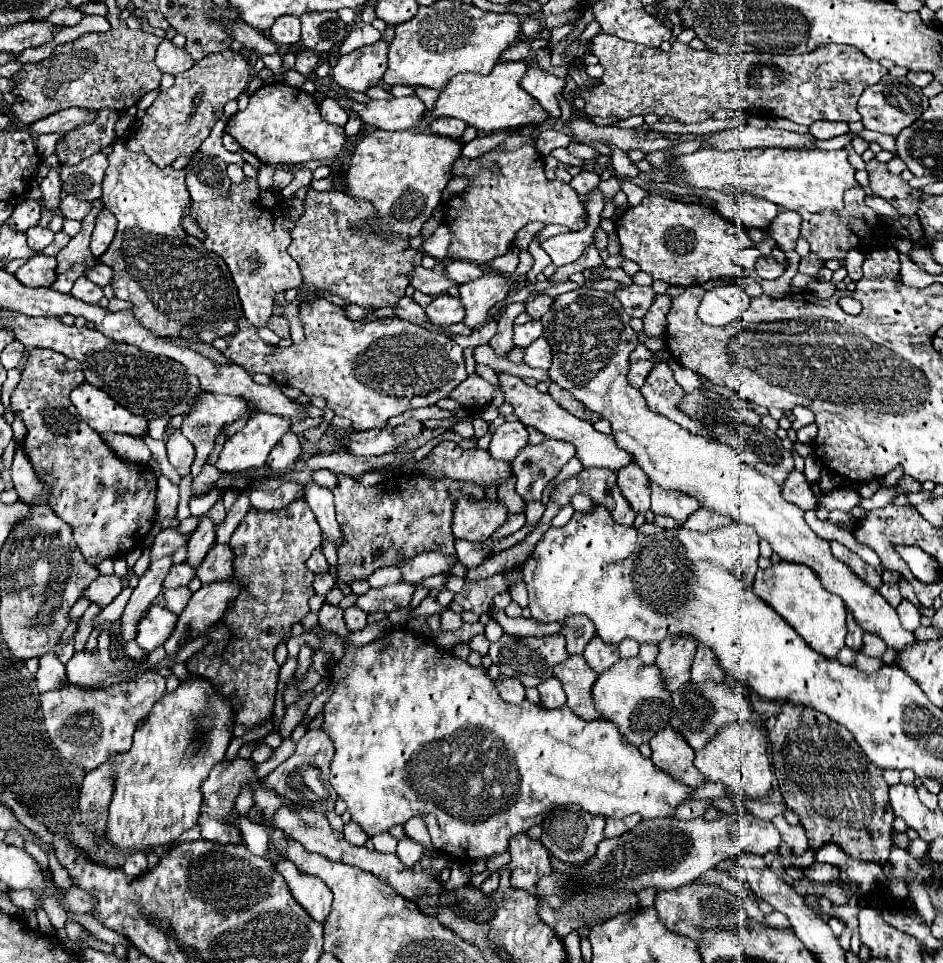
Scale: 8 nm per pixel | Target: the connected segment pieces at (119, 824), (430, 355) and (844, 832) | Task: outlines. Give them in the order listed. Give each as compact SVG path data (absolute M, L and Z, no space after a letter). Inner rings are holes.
M198 676L186 678L172 694L164 694L154 704L152 712L136 726L134 744L128 752L113 754L110 760L86 772L78 798L84 830L76 832L62 828L60 832L76 846L80 846L84 854L88 854L96 864L104 866L122 866L126 860L126 854L108 848L108 844L98 844L98 838L104 832L120 850L150 850L156 846L172 846L172 842L182 832L196 826L202 808L202 782L208 778L212 766L224 760L226 748L232 740L232 726L234 710L230 700L216 692L208 680ZM208 704L210 728L206 728L202 722L206 718Z
M316 298L312 302L300 304L300 322L304 326L304 342L292 344L288 348L270 346L266 344L256 328L242 316L238 320L238 330L232 336L224 336L228 348L224 356L232 362L240 364L250 374L268 374L274 382L282 386L298 388L306 396L322 396L326 400L326 408L330 408L336 416L348 418L354 430L370 430L370 428L384 428L392 416L400 416L406 410L434 406L438 400L448 398L448 394L466 380L464 356L462 348L446 334L430 332L422 326L412 322L400 320L396 316L374 320L368 324L360 324L354 320L344 318L344 308L330 304L328 300Z
M754 698L752 704L756 712L760 712L772 742L774 772L778 776L782 798L786 806L800 816L800 826L806 832L808 848L818 852L824 844L836 844L854 860L874 864L888 862L894 846L894 812L888 804L888 784L884 784L882 768L876 768L870 760L866 760L864 752L846 728L808 706L796 706L792 702L766 702L760 698Z

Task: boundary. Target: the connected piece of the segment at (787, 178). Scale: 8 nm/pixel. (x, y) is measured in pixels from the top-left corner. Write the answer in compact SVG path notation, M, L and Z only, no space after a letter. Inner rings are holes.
M712 148L696 150L694 154L676 158L676 164L682 168L684 182L690 188L712 188L722 190L724 186L738 186L752 196L766 198L784 210L806 208L808 212L832 210L838 212L844 208L844 192L860 186L854 178L854 166L848 162L848 152L834 150L784 150L784 148L754 148L754 150L732 150L716 152Z

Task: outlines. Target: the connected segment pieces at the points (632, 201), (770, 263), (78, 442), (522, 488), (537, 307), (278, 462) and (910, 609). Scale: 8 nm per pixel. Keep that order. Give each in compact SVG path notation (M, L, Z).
M622 178L622 190L626 192L630 206L638 206L642 202L642 198L646 196L646 192L642 188L638 188L636 184L632 184L628 178Z
M760 256L756 262L756 274L760 278L776 280L778 276L782 276L782 272L784 272L784 264L780 264L774 256Z
M32 350L28 356L28 364L22 372L18 386L12 392L10 406L12 414L20 416L24 426L28 428L26 440L22 444L26 456L30 458L36 476L50 486L48 504L58 518L62 518L74 534L76 546L82 550L88 564L98 566L106 558L124 556L134 548L140 548L154 526L156 516L156 474L150 464L138 464L118 458L98 436L96 430L88 428L74 404L70 402L70 392L82 384L86 378L82 374L80 364L52 350Z
M544 440L538 446L520 450L512 466L516 468L516 492L524 502L540 500L544 486L576 454L576 448L564 440Z
M540 294L540 296L534 296L528 304L526 304L526 314L530 318L542 318L552 306L552 298L546 296L546 294Z
M286 432L280 442L272 448L270 456L268 456L268 468L276 470L276 472L284 472L288 470L296 458L300 454L300 440L296 434L292 432Z
M902 600L902 604L896 608L898 616L900 616L900 624L904 630L914 632L920 626L920 612L914 604L910 604L908 600Z

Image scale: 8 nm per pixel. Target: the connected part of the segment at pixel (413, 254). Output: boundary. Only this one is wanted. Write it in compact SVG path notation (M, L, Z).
M308 188L304 198L304 212L296 222L296 228L292 230L292 244L288 246L288 254L292 254L302 270L304 282L300 288L306 296L314 294L314 288L324 288L340 296L346 304L358 304L366 310L394 306L404 296L408 286L406 272L412 272L412 268L420 266L424 252L410 248L410 244L400 240L398 236L382 236L366 230L354 230L352 224L364 224L370 218L370 208L372 204L346 196L338 190L318 192L314 188Z

